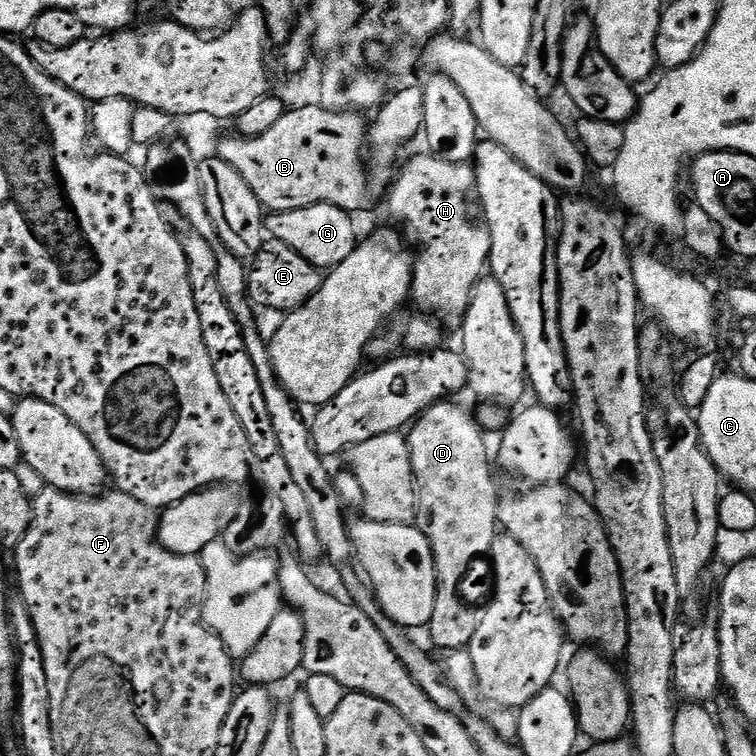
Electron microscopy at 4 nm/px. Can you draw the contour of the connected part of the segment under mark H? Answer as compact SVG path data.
M425 154L426 156L416 156L400 173L396 176L396 181L392 184L392 189L388 192L388 212L397 220L395 223L402 229L403 235L407 237L413 245L417 244L421 248L420 256L415 257L414 260L414 296L415 299L420 299L426 307L429 308L427 311L431 313L433 317L445 329L456 328L456 330L463 329L464 319L466 318L466 312L470 306L470 298L472 297L472 291L478 281L483 280L486 275L486 262L492 259L492 239L490 238L490 230L487 224L481 222L479 219L476 220L472 217L472 202L474 206L474 197L476 196L476 169L471 163L459 164L459 159L456 158L445 158L440 154Z

